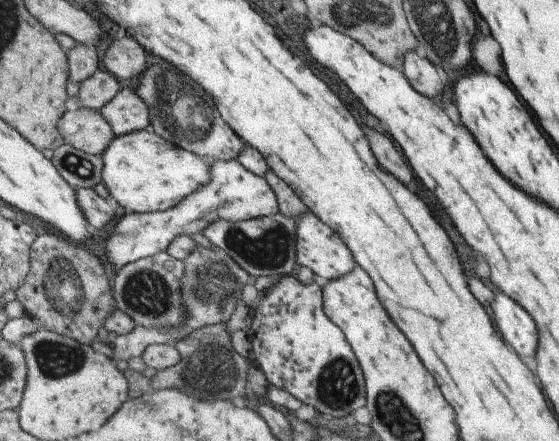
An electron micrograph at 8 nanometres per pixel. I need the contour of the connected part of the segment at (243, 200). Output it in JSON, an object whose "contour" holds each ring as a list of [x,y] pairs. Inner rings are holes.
{"contour":[[[217,159],[212,162],[210,173],[213,174],[210,183],[189,195],[177,207],[164,212],[125,213],[108,237],[109,264],[120,272],[129,263],[168,251],[173,241],[180,236],[204,233],[208,226],[220,220],[236,223],[281,213],[277,194],[266,178],[247,170],[237,159]]]}

